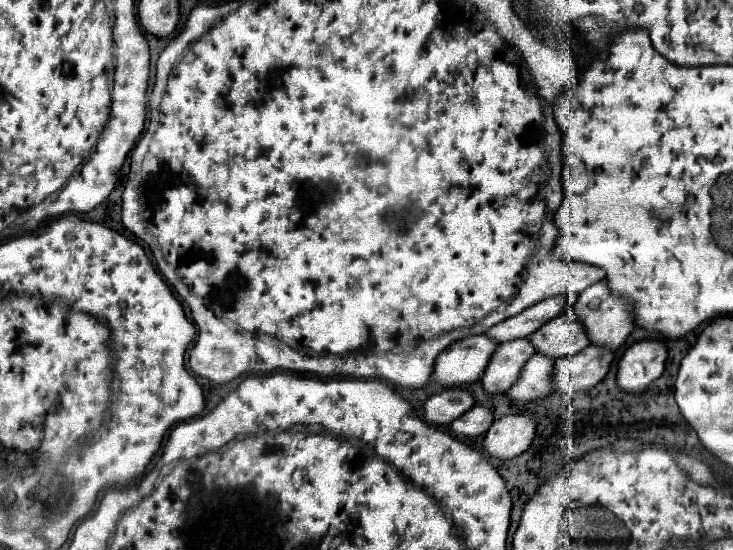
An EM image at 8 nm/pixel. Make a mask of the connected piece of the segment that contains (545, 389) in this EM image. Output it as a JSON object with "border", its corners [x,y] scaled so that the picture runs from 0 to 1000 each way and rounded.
{"border":[[[730,644],[724,655],[716,662],[711,687],[692,709],[692,720],[700,727],[730,727],[730,724],[744,724],[757,709],[754,698],[754,676],[757,676],[757,651],[744,647],[744,644]]]}

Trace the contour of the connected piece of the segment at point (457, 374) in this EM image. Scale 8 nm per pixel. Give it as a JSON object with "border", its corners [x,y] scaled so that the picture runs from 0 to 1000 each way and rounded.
{"border":[[[664,607],[615,625],[615,633],[610,633],[593,655],[591,691],[602,702],[629,702],[653,691],[678,629],[681,622]]]}

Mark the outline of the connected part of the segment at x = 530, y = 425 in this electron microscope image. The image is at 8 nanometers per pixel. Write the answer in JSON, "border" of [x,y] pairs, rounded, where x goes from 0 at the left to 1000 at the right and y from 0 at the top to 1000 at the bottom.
{"border":[[[694,753],[670,771],[662,789],[662,818],[675,833],[703,833],[722,815],[730,796],[730,764],[719,753]]]}

